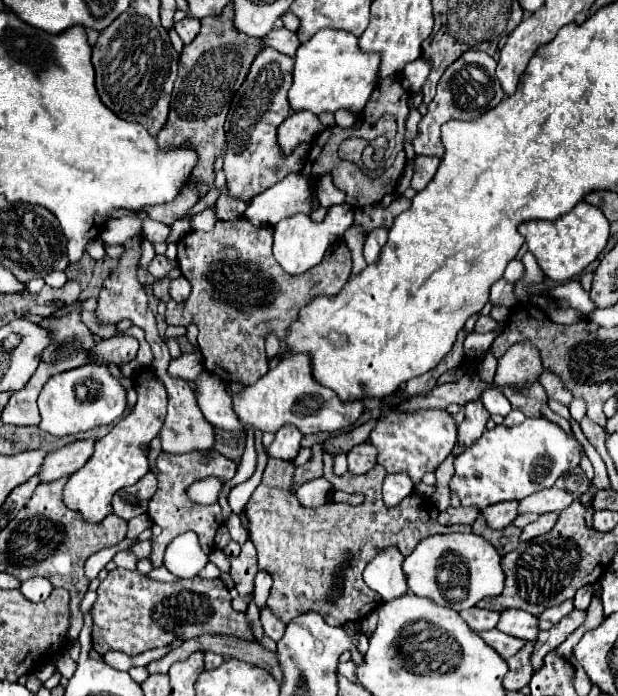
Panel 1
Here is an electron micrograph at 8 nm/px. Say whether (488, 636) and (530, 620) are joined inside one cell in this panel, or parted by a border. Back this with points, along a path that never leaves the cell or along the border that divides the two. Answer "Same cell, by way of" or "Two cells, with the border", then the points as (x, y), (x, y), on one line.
Two cells, with the border (496, 628), (498, 629), (498, 631), (506, 633), (506, 635), (511, 635), (512, 637), (523, 639), (525, 642)

